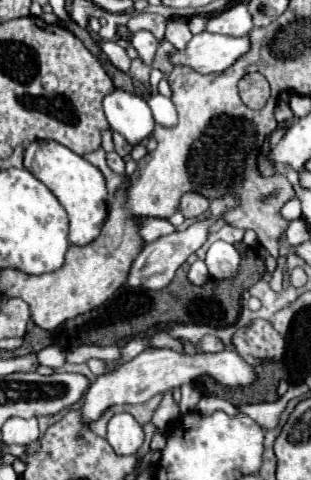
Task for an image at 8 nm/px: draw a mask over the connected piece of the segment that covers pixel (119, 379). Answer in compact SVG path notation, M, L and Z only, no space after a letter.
M144 350L134 360L122 364L110 374L102 374L96 378L96 382L90 386L90 390L84 396L84 404L78 410L84 424L96 422L108 408L122 406L122 404L142 404L150 400L156 394L170 392L174 388L180 388L182 384L194 382L200 374L210 374L216 382L224 386L246 386L256 378L254 368L250 368L240 354L224 350L216 354L178 354L174 350Z

